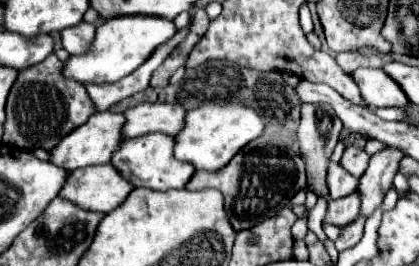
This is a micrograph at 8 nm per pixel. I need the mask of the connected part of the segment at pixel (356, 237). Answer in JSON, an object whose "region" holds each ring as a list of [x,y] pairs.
{"region":[[[357,216],[357,220],[353,220],[349,226],[343,226],[343,228],[341,228],[339,238],[335,240],[337,250],[353,248],[353,246],[361,240],[361,236],[363,236],[363,224],[365,224],[365,218]]]}

